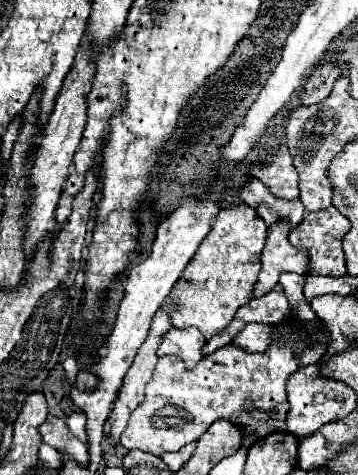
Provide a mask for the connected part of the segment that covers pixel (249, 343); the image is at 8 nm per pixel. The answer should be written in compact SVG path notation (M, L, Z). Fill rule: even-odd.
M249 323L237 339L233 339L235 345L239 345L245 351L265 351L273 341L275 327L273 325L261 325L261 323Z

